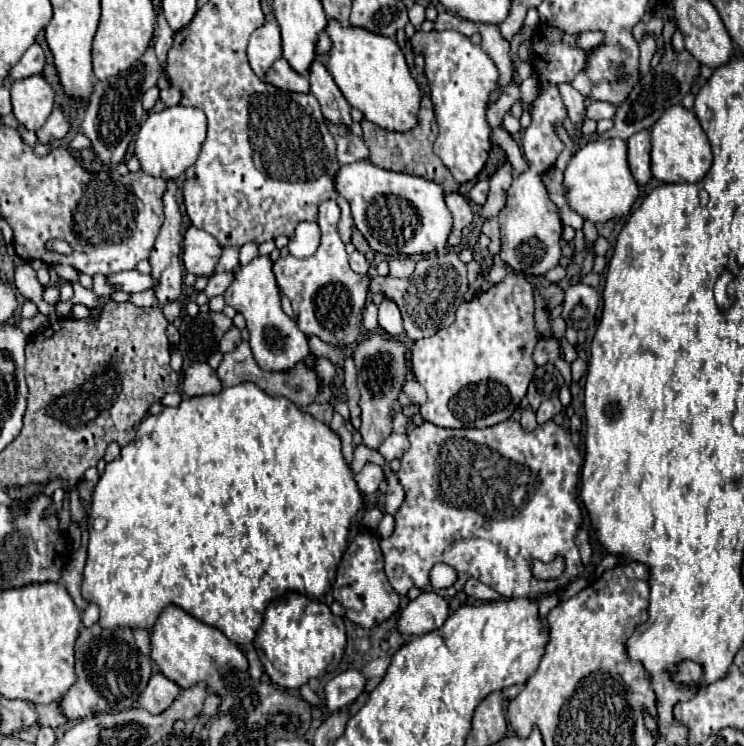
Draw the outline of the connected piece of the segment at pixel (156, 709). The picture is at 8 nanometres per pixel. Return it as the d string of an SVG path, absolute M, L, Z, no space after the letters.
M153 674L145 692L139 696L139 706L149 710L151 714L161 714L173 704L179 690L181 688L163 674Z

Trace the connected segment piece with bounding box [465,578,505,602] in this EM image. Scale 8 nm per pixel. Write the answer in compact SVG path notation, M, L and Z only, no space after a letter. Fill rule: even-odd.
M469 578L465 582L465 594L473 600L483 600L483 602L493 602L493 600L504 600L505 598L497 594L493 588L485 586L477 578Z

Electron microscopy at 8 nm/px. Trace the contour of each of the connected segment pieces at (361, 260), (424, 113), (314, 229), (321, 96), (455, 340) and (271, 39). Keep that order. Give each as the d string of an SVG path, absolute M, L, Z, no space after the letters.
M355 250L355 252L349 256L349 262L351 262L351 270L353 270L353 272L357 272L357 274L367 274L369 262L365 260L365 256L363 256L361 252Z
M423 96L421 100L421 110L419 110L419 126L413 128L407 134L397 134L397 132L387 132L381 130L379 126L363 120L361 124L363 128L363 140L367 144L367 148L371 150L369 160L385 170L395 170L395 172L407 172L407 174L415 174L415 176L423 176L429 180L435 180L443 186L445 194L457 192L459 190L459 182L449 174L449 170L445 168L445 164L441 162L441 158L433 152L433 144L437 138L437 122L435 122L435 112L433 112L433 104L431 98Z
M301 222L295 234L289 238L289 252L295 258L309 258L315 254L321 240L321 232L317 222Z
M319 60L311 64L309 82L311 82L311 92L321 104L321 112L325 120L331 124L343 124L349 128L351 126L351 106L343 98L335 80L331 78L327 68Z
M507 274L501 284L477 294L471 302L457 308L455 322L441 328L437 334L417 340L411 346L411 370L415 380L425 388L427 402L421 404L423 420L441 428L489 428L509 420L527 392L527 386L537 370L533 348L539 342L535 328L533 288L523 274Z
M265 22L251 34L249 48L247 48L249 64L253 72L263 78L267 68L281 58L281 34L277 22Z

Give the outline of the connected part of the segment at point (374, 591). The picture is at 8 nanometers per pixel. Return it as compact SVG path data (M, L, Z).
M359 532L351 538L343 560L337 568L337 580L333 584L333 598L343 604L347 618L361 628L373 628L389 620L399 610L399 596L391 588L383 572L383 554L379 548L379 538L371 532Z

